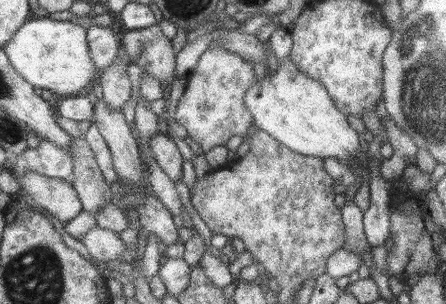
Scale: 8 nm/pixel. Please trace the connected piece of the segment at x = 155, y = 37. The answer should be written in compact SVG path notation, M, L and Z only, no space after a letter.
M159 25L129 30L122 35L120 42L121 51L128 62L134 60L159 82L170 82L165 89L167 94L169 86L176 79L176 61L172 41L163 35Z

